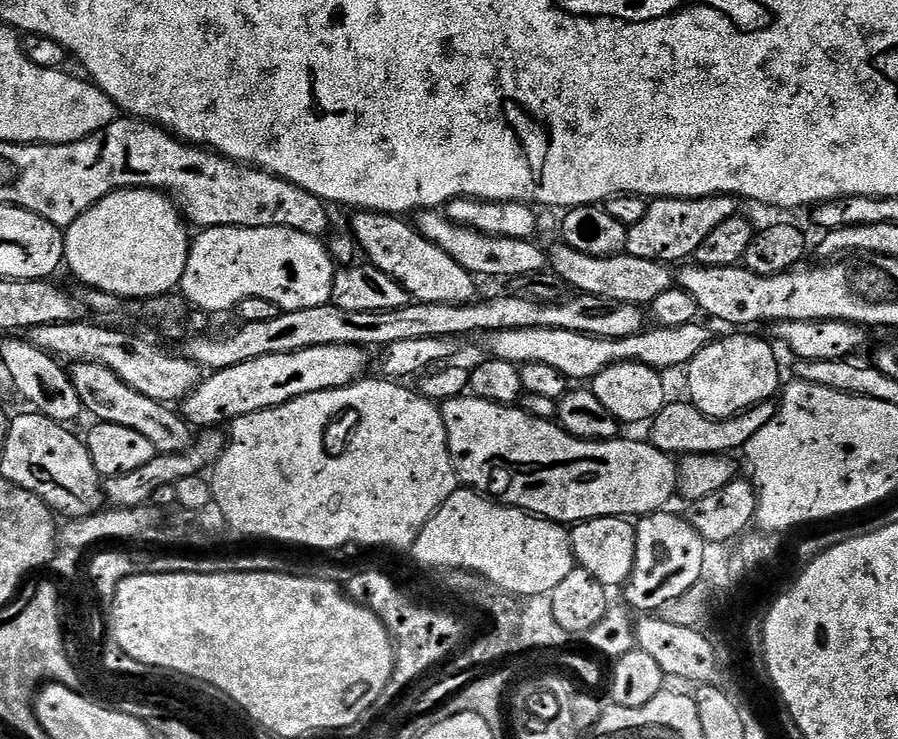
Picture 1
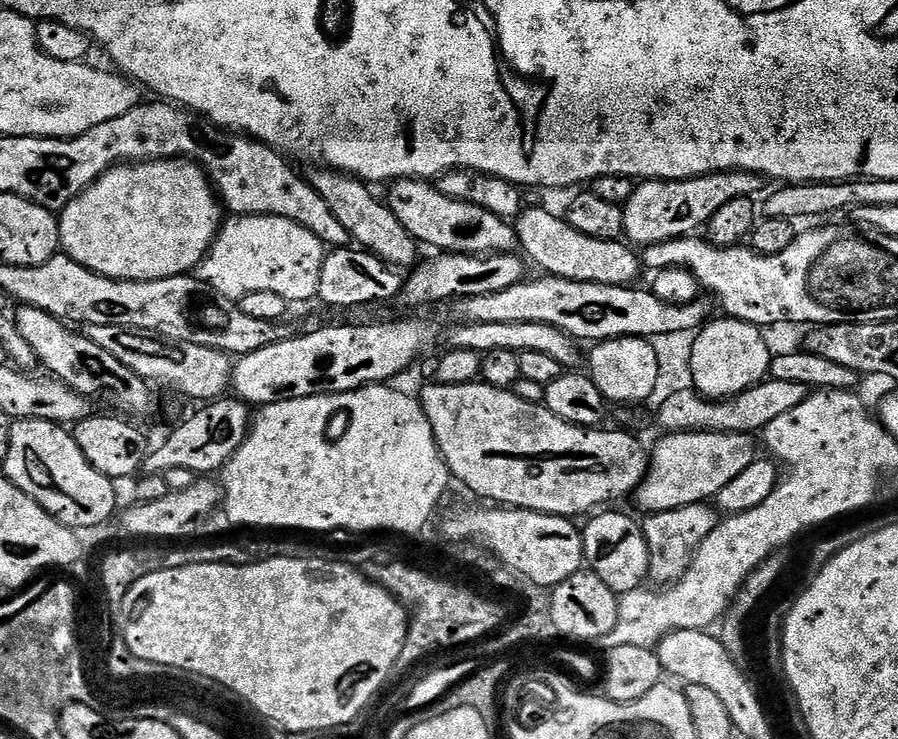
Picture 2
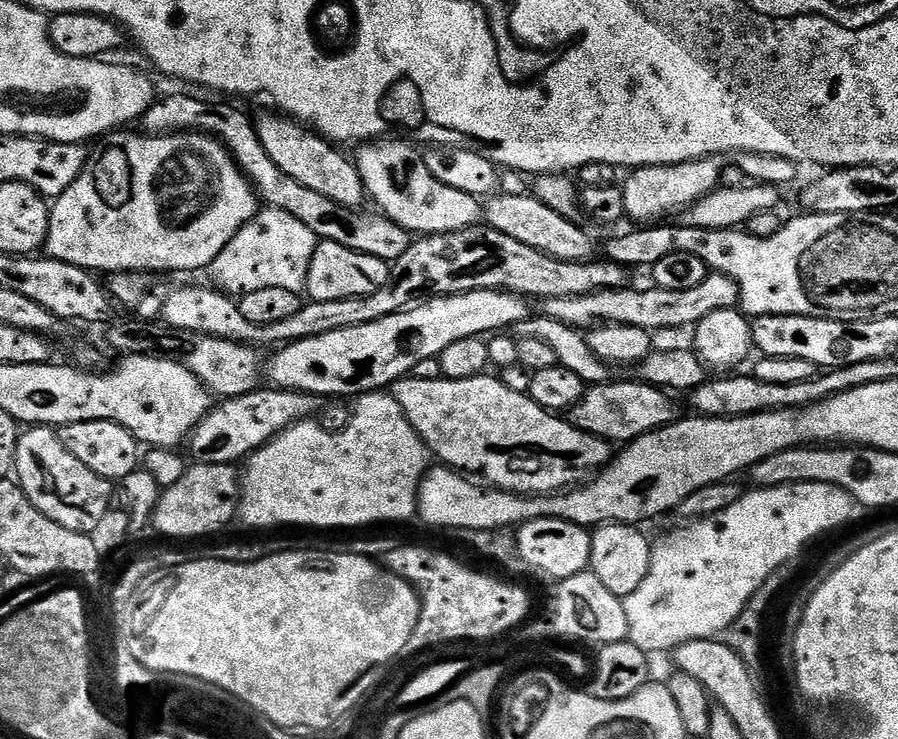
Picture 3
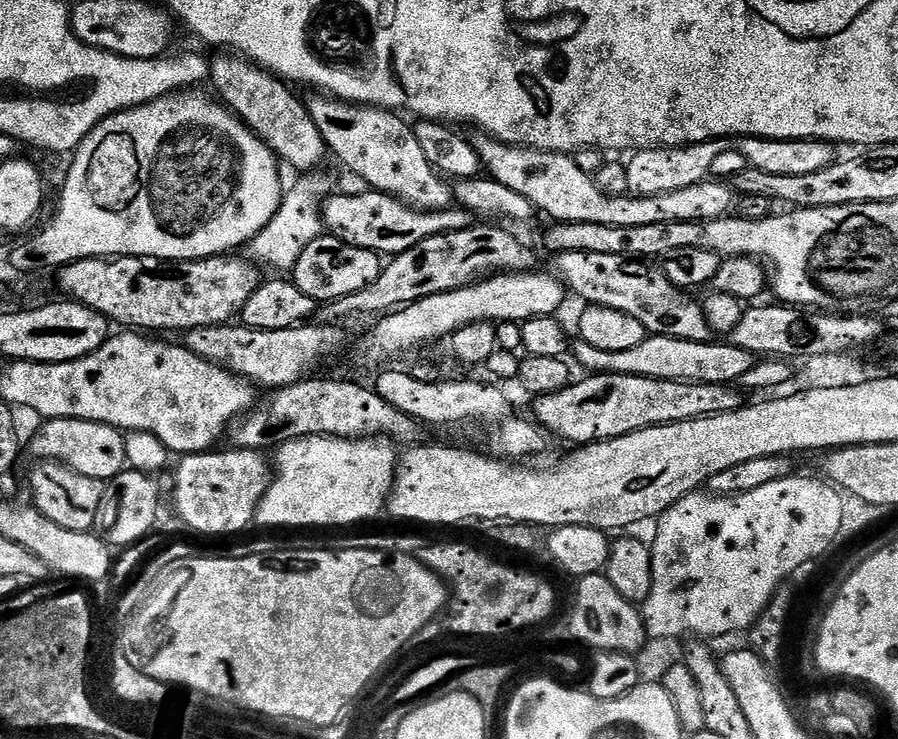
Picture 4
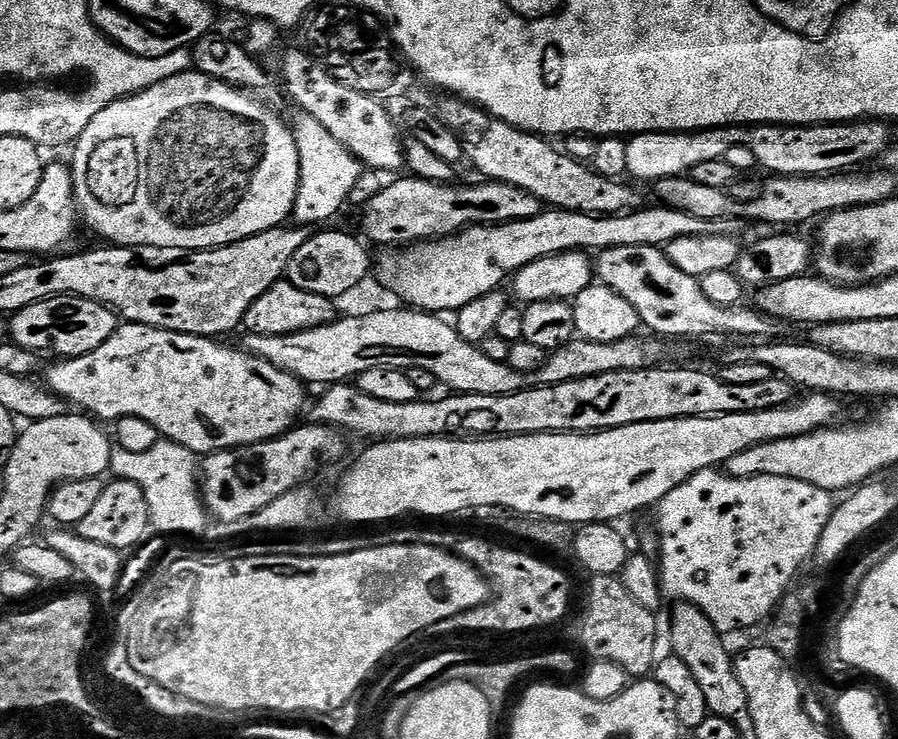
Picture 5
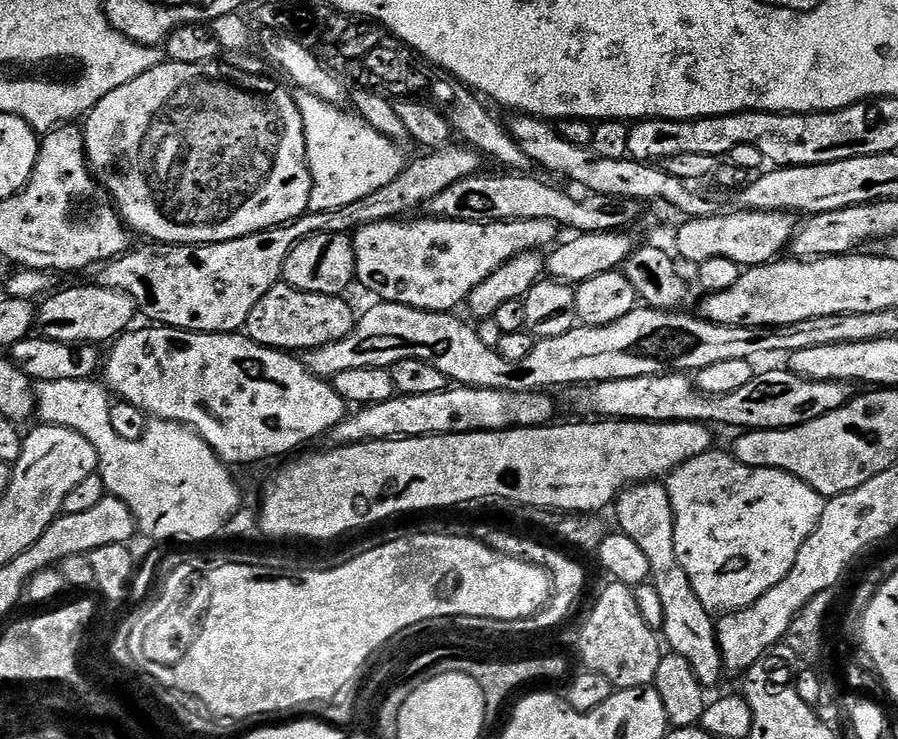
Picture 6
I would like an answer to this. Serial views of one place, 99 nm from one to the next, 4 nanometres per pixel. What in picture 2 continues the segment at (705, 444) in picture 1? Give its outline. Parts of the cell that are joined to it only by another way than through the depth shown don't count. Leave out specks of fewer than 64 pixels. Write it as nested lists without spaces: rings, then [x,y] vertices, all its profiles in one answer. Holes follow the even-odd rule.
[[[766,378],[761,384],[750,386],[750,390],[742,390],[742,394],[731,396],[725,400],[710,400],[701,396],[695,388],[679,391],[671,395],[662,406],[654,412],[654,418],[669,432],[747,432],[763,433],[774,418],[790,412],[807,400],[810,389],[802,386],[802,382],[778,382]]]

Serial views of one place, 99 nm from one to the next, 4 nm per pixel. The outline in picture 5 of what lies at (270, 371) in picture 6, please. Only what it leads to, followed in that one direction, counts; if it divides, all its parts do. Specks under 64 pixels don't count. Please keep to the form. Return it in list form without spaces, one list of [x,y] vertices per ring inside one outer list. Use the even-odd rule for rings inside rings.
[[[124,322],[117,327],[114,334],[110,334],[110,338],[106,338],[106,342],[102,342],[102,346],[98,346],[98,350],[90,350],[90,354],[64,358],[56,362],[56,365],[48,372],[46,388],[69,405],[77,404],[80,407],[77,409],[83,410],[89,417],[95,418],[100,422],[105,422],[104,420],[117,422],[122,418],[142,418],[143,421],[150,422],[150,426],[154,427],[163,439],[172,440],[178,446],[186,446],[186,450],[197,454],[209,454],[221,452],[224,449],[245,447],[248,444],[262,443],[264,440],[274,439],[283,435],[301,419],[299,416],[300,411],[304,408],[305,385],[297,376],[286,374],[286,370],[278,370],[278,366],[258,358],[253,352],[246,352],[240,346],[231,348],[230,345],[224,343],[228,342],[221,342],[211,336],[195,336],[185,332],[162,330],[145,324]]]

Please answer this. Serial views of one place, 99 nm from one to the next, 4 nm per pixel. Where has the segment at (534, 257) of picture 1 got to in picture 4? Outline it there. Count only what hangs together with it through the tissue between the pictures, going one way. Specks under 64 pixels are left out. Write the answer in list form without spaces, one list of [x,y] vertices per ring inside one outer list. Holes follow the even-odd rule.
[[[324,94],[313,97],[307,101],[308,113],[314,118],[314,126],[318,126],[318,134],[322,134],[325,149],[331,155],[333,152],[358,179],[365,180],[369,189],[384,192],[424,212],[453,207],[451,187],[426,162],[426,154],[422,154],[422,146],[418,146],[413,125],[407,119],[392,110],[349,104]]]

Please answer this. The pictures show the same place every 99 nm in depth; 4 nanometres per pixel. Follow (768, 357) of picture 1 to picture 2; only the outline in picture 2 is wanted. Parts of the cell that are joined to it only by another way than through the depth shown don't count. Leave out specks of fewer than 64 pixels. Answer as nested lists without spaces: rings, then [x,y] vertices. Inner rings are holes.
[[[731,318],[709,319],[699,329],[694,343],[690,370],[693,371],[693,388],[710,400],[725,400],[750,390],[750,386],[761,384],[769,375],[772,366],[773,349],[768,349],[764,336],[755,324],[747,324]]]

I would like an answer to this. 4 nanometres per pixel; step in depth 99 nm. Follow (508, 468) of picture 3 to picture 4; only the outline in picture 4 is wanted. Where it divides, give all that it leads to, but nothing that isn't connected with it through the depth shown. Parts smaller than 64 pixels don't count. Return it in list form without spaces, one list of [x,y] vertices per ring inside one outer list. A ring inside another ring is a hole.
[[[411,371],[384,372],[374,383],[374,391],[390,406],[402,410],[402,414],[414,417],[425,426],[433,424],[436,428],[448,428],[451,424],[481,424],[488,431],[488,440],[492,443],[491,455],[520,462],[523,456],[536,456],[548,448],[549,433],[531,419],[523,420],[512,416],[508,400],[496,388],[487,388],[476,380],[448,380],[438,384],[418,382]]]

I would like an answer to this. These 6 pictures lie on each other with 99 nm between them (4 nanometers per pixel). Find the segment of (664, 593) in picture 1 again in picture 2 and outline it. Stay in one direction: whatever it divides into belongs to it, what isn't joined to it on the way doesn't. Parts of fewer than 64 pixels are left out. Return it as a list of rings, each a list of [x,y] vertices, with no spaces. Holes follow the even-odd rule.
[[[707,503],[691,504],[674,510],[651,513],[643,521],[644,537],[648,543],[648,580],[656,583],[653,585],[667,586],[684,577],[693,554],[718,523],[717,513],[708,507]]]

